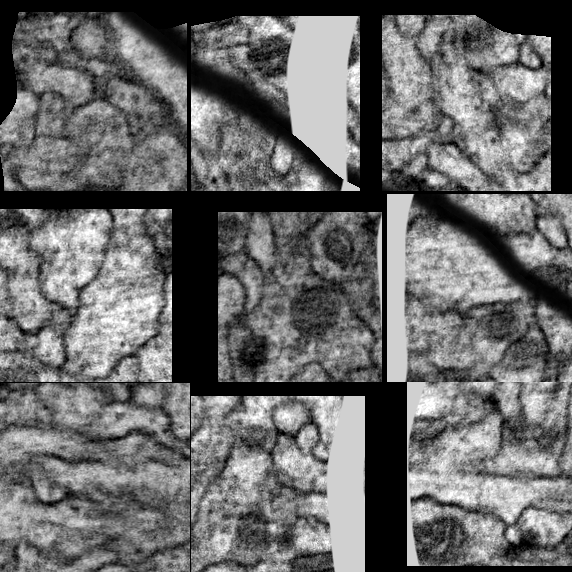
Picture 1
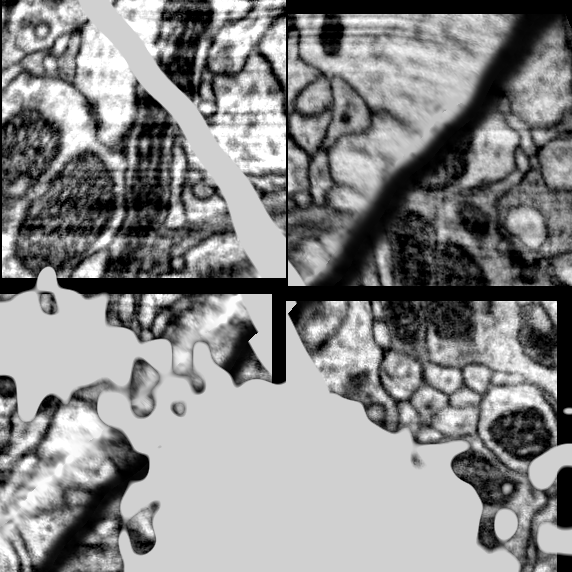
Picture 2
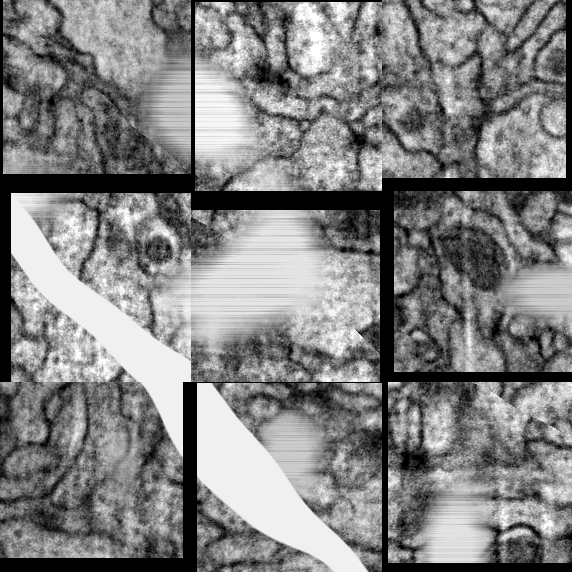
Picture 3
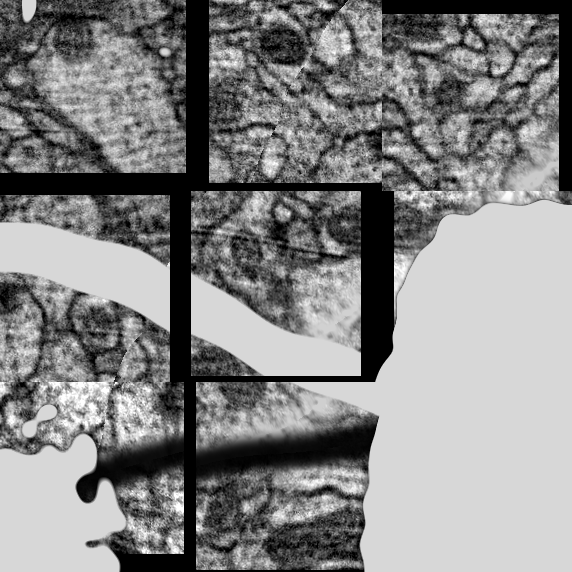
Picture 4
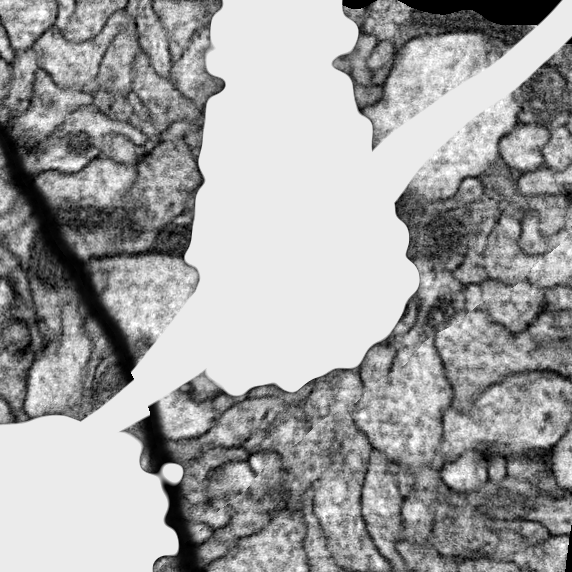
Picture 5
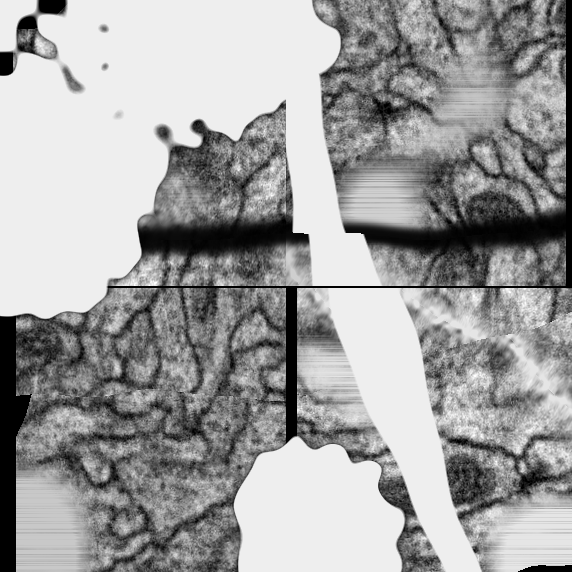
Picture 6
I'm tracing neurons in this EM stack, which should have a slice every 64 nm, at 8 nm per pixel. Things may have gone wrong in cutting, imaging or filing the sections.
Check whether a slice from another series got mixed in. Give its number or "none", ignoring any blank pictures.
2

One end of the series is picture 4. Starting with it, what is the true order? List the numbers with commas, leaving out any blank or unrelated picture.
4, 1, 6, 3, 5

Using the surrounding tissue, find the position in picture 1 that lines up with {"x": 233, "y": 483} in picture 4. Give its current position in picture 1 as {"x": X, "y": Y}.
{"x": 262, "y": 508}

